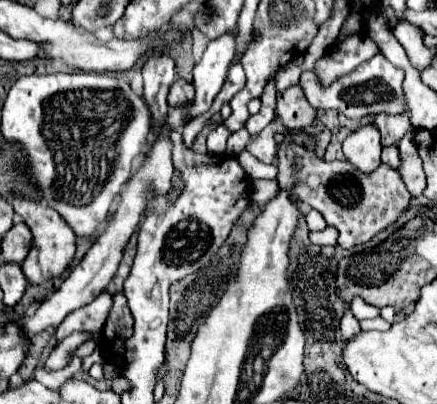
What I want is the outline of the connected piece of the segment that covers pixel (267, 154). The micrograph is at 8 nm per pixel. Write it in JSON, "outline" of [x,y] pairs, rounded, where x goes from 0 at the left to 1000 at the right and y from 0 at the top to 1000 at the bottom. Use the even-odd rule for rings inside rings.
{"outline":[[[625,300],[593,334],[574,339],[574,349],[565,354],[565,374],[602,403],[629,403],[629,374],[634,374],[634,354],[625,344],[629,329],[659,334],[661,322],[648,314],[638,300]]]}

